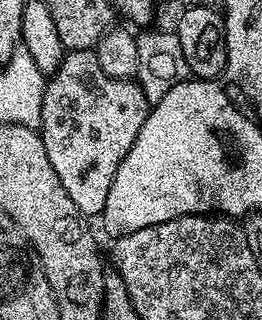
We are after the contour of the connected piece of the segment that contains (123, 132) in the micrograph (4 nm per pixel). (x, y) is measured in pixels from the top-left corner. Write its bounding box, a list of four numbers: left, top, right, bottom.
[38,49,149,218]

